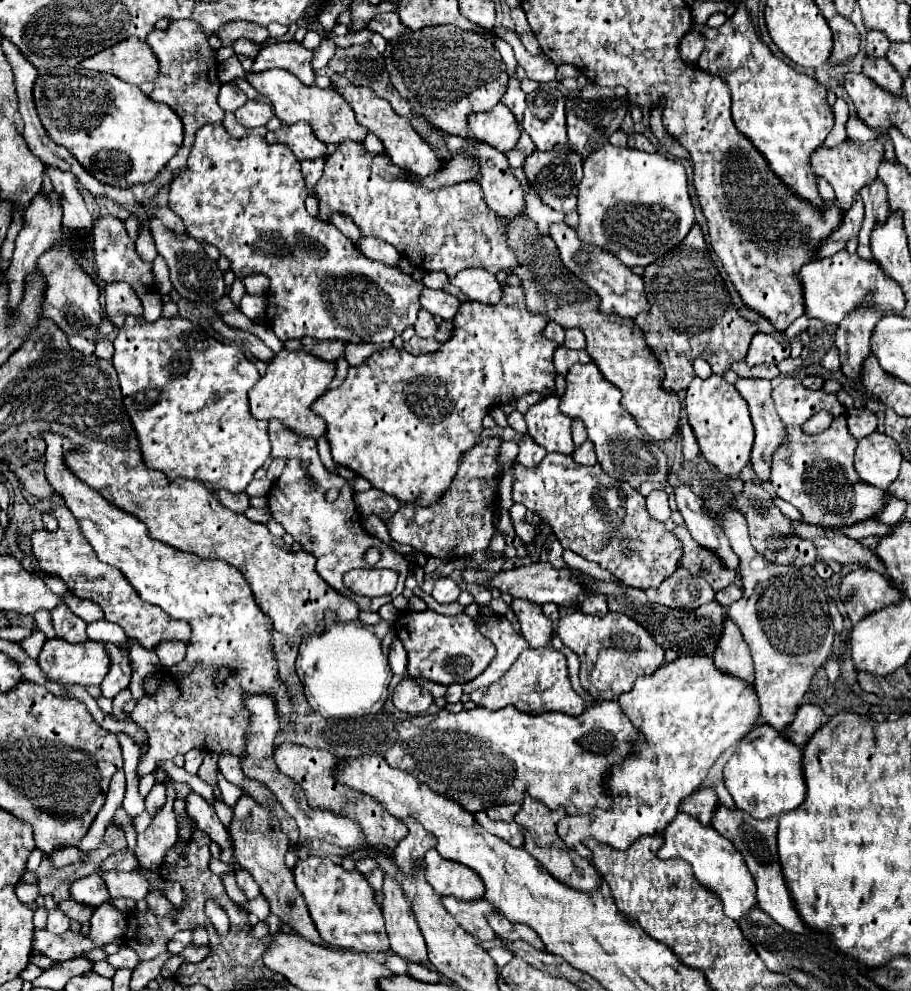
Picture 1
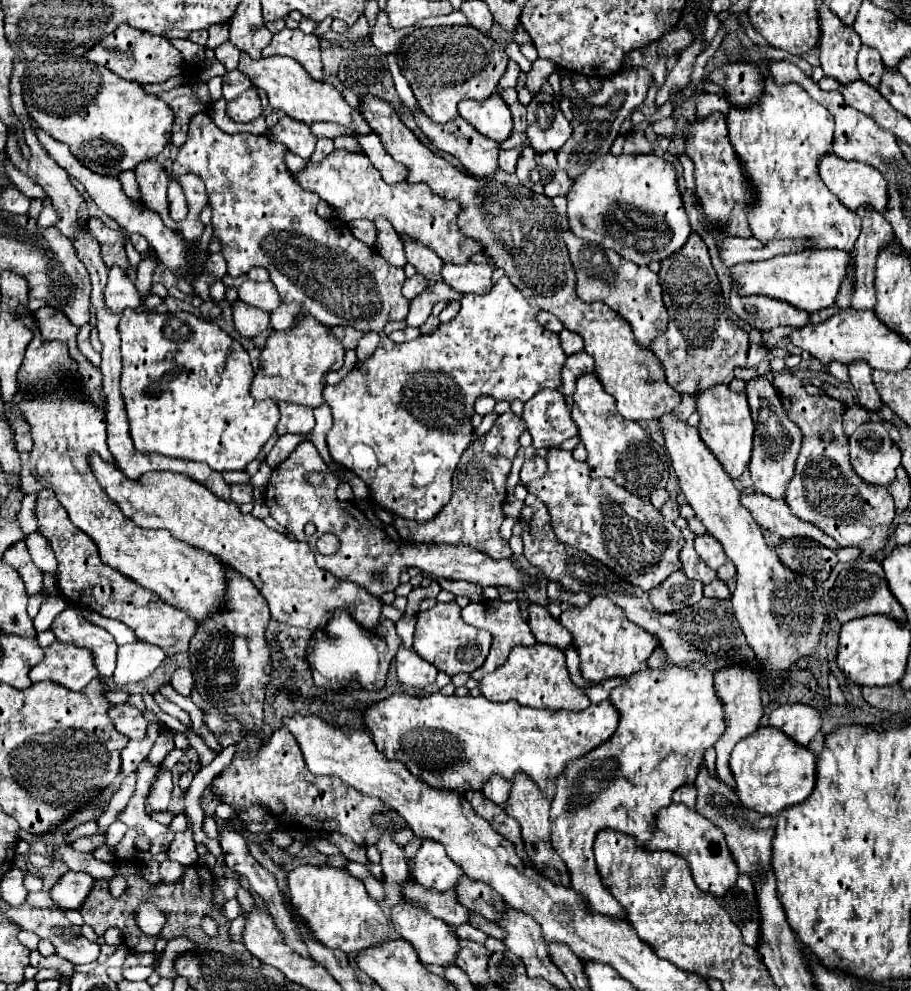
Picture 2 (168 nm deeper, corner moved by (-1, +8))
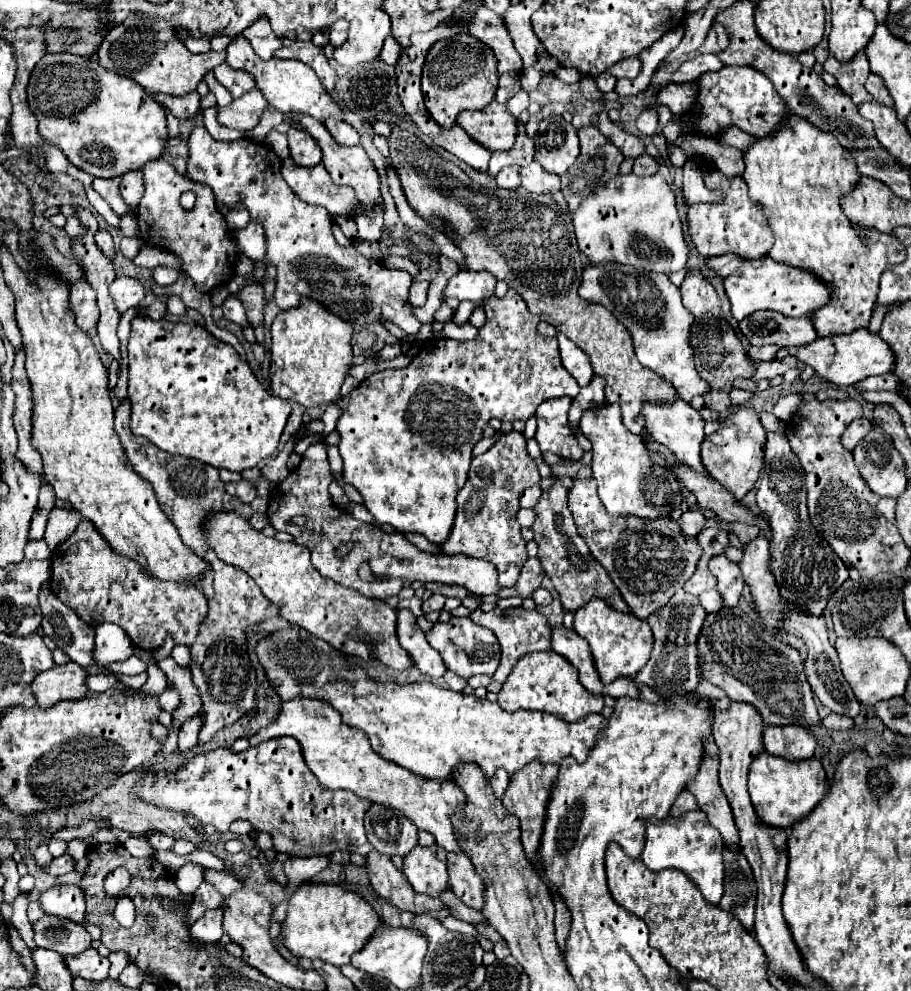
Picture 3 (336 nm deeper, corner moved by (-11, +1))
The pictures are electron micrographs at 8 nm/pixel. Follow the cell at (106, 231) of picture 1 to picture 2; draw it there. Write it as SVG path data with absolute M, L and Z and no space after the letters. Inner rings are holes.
M98 216L88 218L88 226L94 232L94 238L98 238L98 242L100 242L104 264L108 268L118 266L124 272L130 272L132 266L130 266L128 256L126 256L126 250L124 250L126 240L128 240L128 234L124 230L112 230L112 228L108 228Z

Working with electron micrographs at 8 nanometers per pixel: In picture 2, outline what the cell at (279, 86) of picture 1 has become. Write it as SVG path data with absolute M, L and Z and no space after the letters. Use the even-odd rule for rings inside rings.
M242 52L238 70L244 72L256 88L262 88L266 92L268 102L276 112L284 112L286 116L306 122L306 124L334 122L334 124L350 128L356 134L370 134L372 132L370 126L362 120L360 112L356 108L352 108L332 84L316 82L314 78L310 78L310 74L294 58L272 56L272 58L252 60L248 54Z

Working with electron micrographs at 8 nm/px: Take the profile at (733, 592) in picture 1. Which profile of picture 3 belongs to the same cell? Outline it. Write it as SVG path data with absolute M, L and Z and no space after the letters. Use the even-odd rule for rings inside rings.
M716 589L702 593L698 599L700 599L700 605L704 605L708 613L712 613L712 611L720 611L720 609L722 609L722 607L720 607L720 593L718 593Z

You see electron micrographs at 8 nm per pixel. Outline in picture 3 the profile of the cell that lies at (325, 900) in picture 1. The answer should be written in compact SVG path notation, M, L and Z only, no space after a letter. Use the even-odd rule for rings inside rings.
M304 883L296 889L288 903L286 919L282 921L284 947L294 957L306 957L310 961L320 959L342 967L350 963L350 957L368 943L372 929L376 929L378 913L354 891L346 891L338 885Z

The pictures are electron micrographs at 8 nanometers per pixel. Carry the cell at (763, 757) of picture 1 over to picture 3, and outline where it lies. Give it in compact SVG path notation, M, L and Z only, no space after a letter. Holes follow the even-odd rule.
M760 753L750 767L748 789L756 815L760 817L762 823L778 829L790 829L796 821L800 821L820 803L820 799L826 795L828 785L826 785L826 773L818 759L788 763L788 759L776 759L772 755Z

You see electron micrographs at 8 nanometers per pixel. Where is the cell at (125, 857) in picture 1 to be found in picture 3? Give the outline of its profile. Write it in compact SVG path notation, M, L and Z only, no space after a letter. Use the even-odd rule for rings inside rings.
M154 833L154 835L150 835L148 841L150 841L150 845L156 851L160 851L160 849L172 849L172 845L174 845L174 839L164 835L164 833Z

